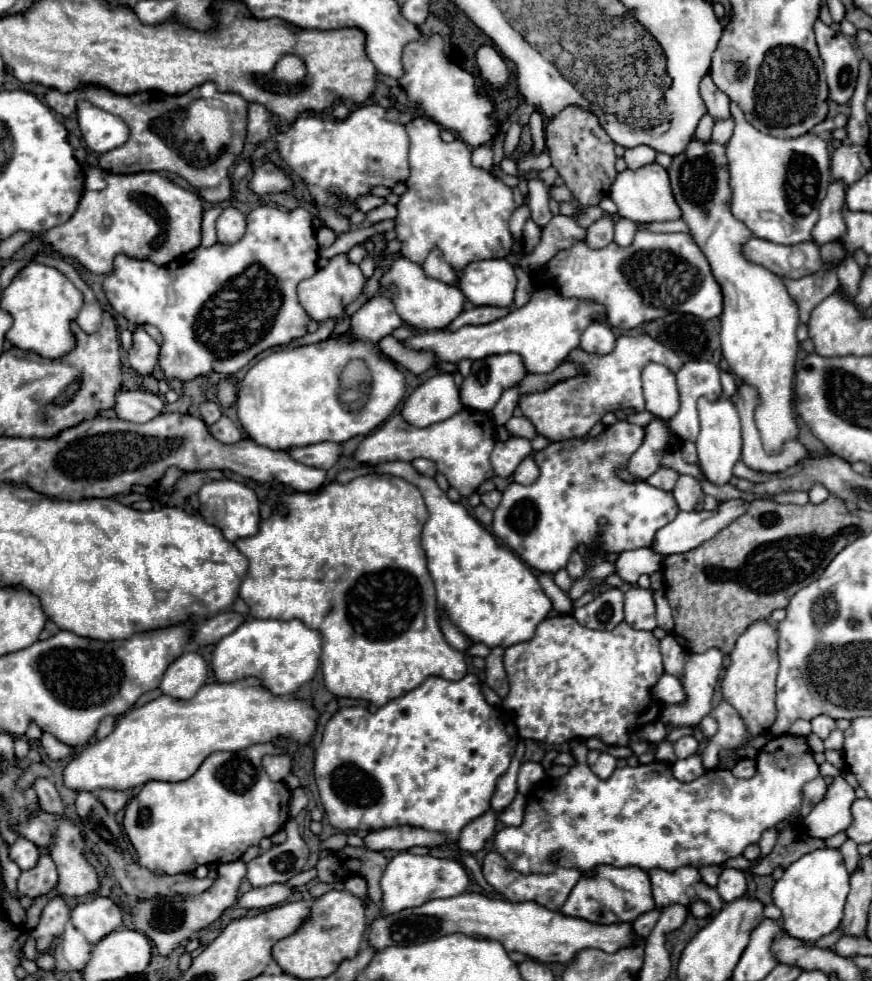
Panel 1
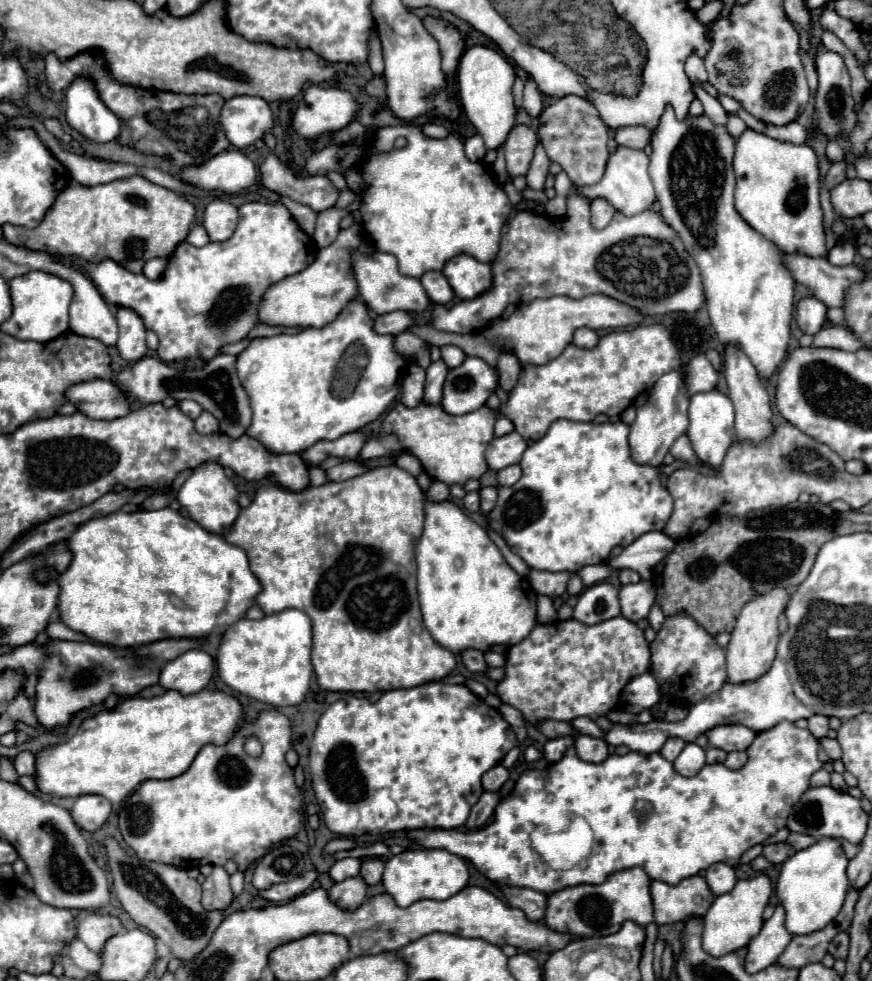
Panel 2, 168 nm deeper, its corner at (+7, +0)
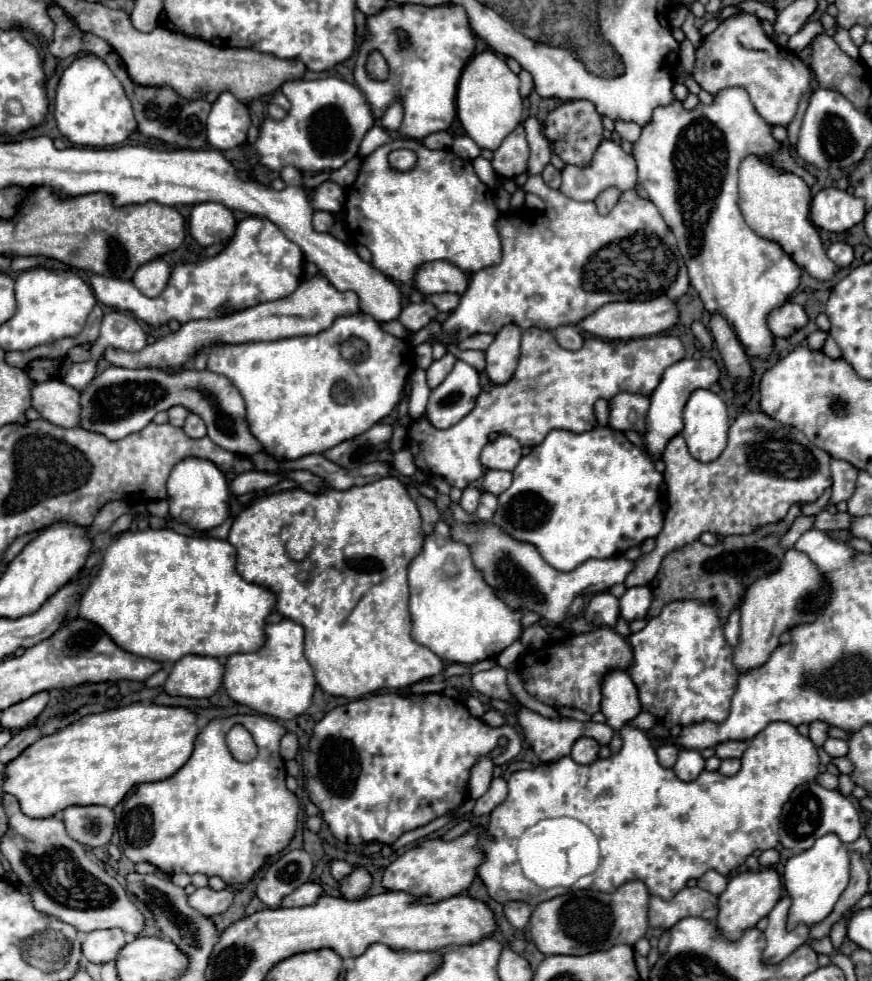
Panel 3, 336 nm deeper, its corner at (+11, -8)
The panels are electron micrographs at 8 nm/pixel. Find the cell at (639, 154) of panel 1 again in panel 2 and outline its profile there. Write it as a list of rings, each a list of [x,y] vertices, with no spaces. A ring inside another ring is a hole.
[[[620,128],[616,130],[614,140],[618,146],[626,146],[632,150],[644,150],[650,142],[650,132],[646,128]]]

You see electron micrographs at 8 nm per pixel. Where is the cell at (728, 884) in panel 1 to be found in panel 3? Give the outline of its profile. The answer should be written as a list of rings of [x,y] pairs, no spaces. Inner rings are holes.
[[[712,870],[712,872],[706,872],[706,874],[698,880],[698,886],[704,888],[704,890],[708,890],[708,892],[712,892],[714,896],[720,896],[720,894],[724,892],[726,884],[728,884],[728,880],[726,880],[722,874],[714,872],[714,870]]]

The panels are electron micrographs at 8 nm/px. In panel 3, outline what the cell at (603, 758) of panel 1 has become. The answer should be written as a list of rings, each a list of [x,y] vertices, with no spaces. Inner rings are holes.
[[[578,738],[572,746],[572,760],[576,760],[578,764],[590,764],[598,758],[598,750],[600,750],[600,744],[594,740],[594,738]]]

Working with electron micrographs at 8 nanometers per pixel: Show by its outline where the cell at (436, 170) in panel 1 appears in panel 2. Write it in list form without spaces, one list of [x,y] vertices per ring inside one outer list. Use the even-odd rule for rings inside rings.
[[[418,124],[380,128],[372,142],[372,156],[368,156],[368,162],[362,168],[362,178],[368,182],[368,190],[362,196],[364,204],[360,206],[364,228],[380,252],[388,252],[398,258],[402,274],[420,278],[428,270],[442,270],[444,264],[458,254],[468,254],[480,262],[492,262],[496,258],[500,232],[506,218],[512,214],[512,204],[486,166],[466,158],[464,144],[456,136],[442,140],[428,138]],[[398,136],[408,140],[408,144],[400,150],[394,148],[394,140]]]

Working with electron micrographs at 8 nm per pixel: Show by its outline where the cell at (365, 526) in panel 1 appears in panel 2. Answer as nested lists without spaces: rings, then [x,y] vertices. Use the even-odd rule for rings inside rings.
[[[380,466],[364,476],[356,476],[352,480],[344,482],[328,482],[326,486],[308,486],[300,492],[288,492],[280,486],[260,486],[256,492],[254,502],[248,508],[242,508],[238,520],[234,522],[232,530],[224,534],[224,540],[242,548],[250,560],[250,570],[260,580],[260,594],[256,596],[256,604],[262,608],[264,614],[282,612],[286,608],[302,610],[312,620],[312,666],[318,678],[318,686],[328,692],[374,692],[374,690],[396,690],[396,688],[414,688],[424,682],[442,680],[456,668],[456,656],[436,644],[432,640],[430,632],[424,628],[422,616],[420,616],[420,604],[418,604],[418,592],[416,592],[416,560],[414,560],[414,546],[418,536],[422,534],[424,526],[424,492],[418,486],[416,478],[408,472],[404,472],[398,466]]]

